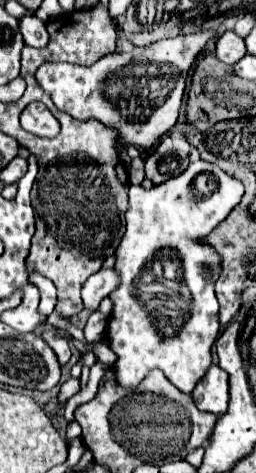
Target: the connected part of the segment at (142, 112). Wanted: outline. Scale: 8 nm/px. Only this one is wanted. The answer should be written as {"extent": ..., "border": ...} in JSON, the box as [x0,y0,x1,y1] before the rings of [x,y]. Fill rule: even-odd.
{"extent":[36,31,214,165],"border":[[[214,31],[196,35],[178,35],[146,47],[134,47],[132,53],[110,53],[90,67],[74,63],[44,63],[36,71],[38,85],[52,97],[54,105],[74,119],[96,119],[114,129],[120,161],[130,165],[126,147],[138,145],[150,149],[178,119],[186,73],[204,49]]]}

